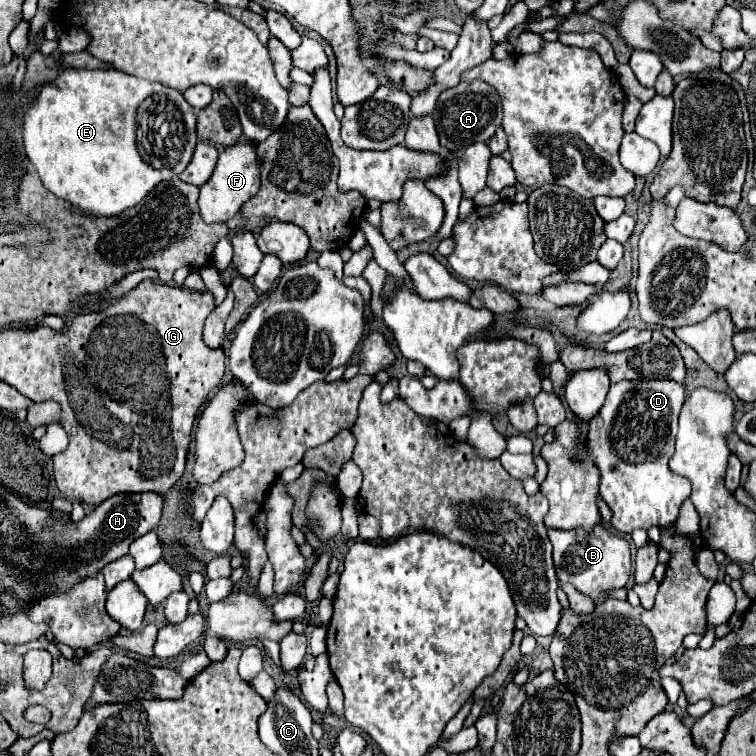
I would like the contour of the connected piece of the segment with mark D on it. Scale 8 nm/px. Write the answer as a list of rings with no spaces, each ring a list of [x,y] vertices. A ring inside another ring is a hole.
[[[622,380],[622,382],[610,386],[604,406],[602,406],[600,412],[590,420],[590,428],[588,428],[588,434],[586,434],[584,444],[586,444],[586,450],[588,450],[590,462],[600,470],[600,496],[602,496],[602,500],[610,506],[610,510],[612,510],[612,526],[614,526],[622,536],[628,536],[634,528],[644,528],[644,530],[648,530],[650,526],[658,526],[658,528],[660,528],[660,526],[670,526],[670,524],[674,524],[676,518],[678,518],[678,512],[680,512],[680,504],[690,496],[690,482],[688,482],[688,478],[678,476],[678,474],[674,474],[674,472],[668,468],[668,460],[670,460],[670,456],[674,454],[674,438],[676,438],[676,430],[678,430],[678,414],[680,414],[680,408],[682,408],[682,404],[684,404],[684,398],[686,398],[684,386],[678,384],[678,382],[672,382],[672,380]]]

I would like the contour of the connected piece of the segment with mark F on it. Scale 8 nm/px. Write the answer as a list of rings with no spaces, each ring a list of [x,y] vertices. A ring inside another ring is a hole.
[[[240,138],[240,142],[228,146],[216,162],[214,174],[210,176],[210,180],[200,188],[200,198],[198,198],[198,206],[200,206],[200,216],[204,218],[204,222],[214,224],[214,222],[226,222],[230,220],[234,214],[238,214],[240,206],[244,202],[248,202],[260,188],[260,164],[258,164],[258,156],[256,156],[256,144],[252,140]]]

